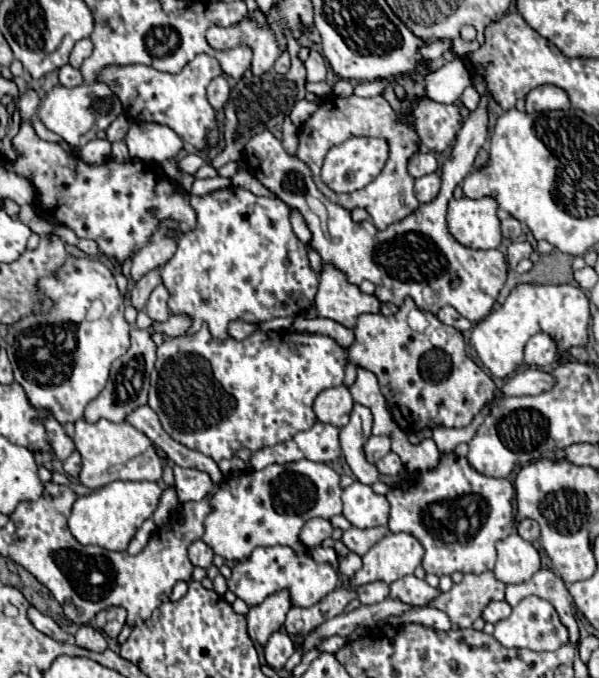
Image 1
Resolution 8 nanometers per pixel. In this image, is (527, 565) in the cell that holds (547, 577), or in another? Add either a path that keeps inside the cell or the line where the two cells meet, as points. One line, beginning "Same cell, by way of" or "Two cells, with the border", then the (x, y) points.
Two cells, with the border (506, 584), (529, 582), (533, 575), (536, 575), (537, 571), (542, 569), (544, 564)

